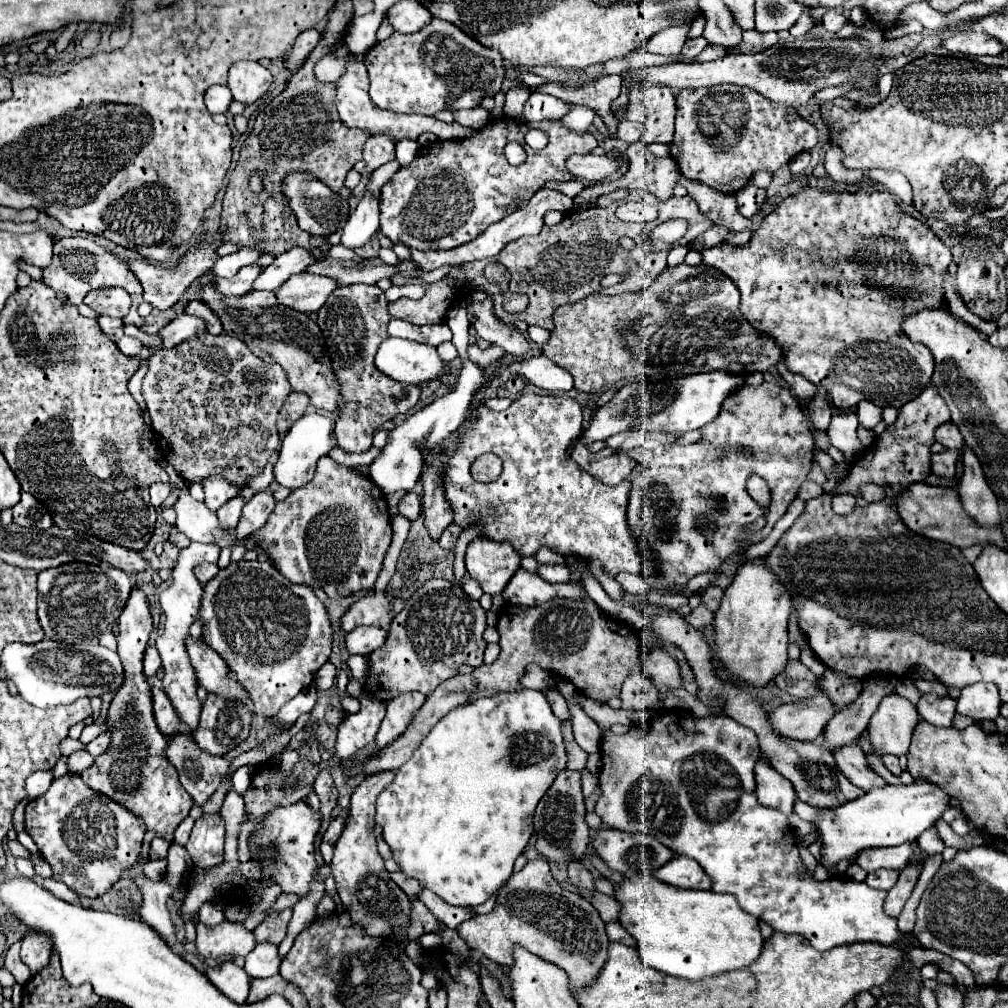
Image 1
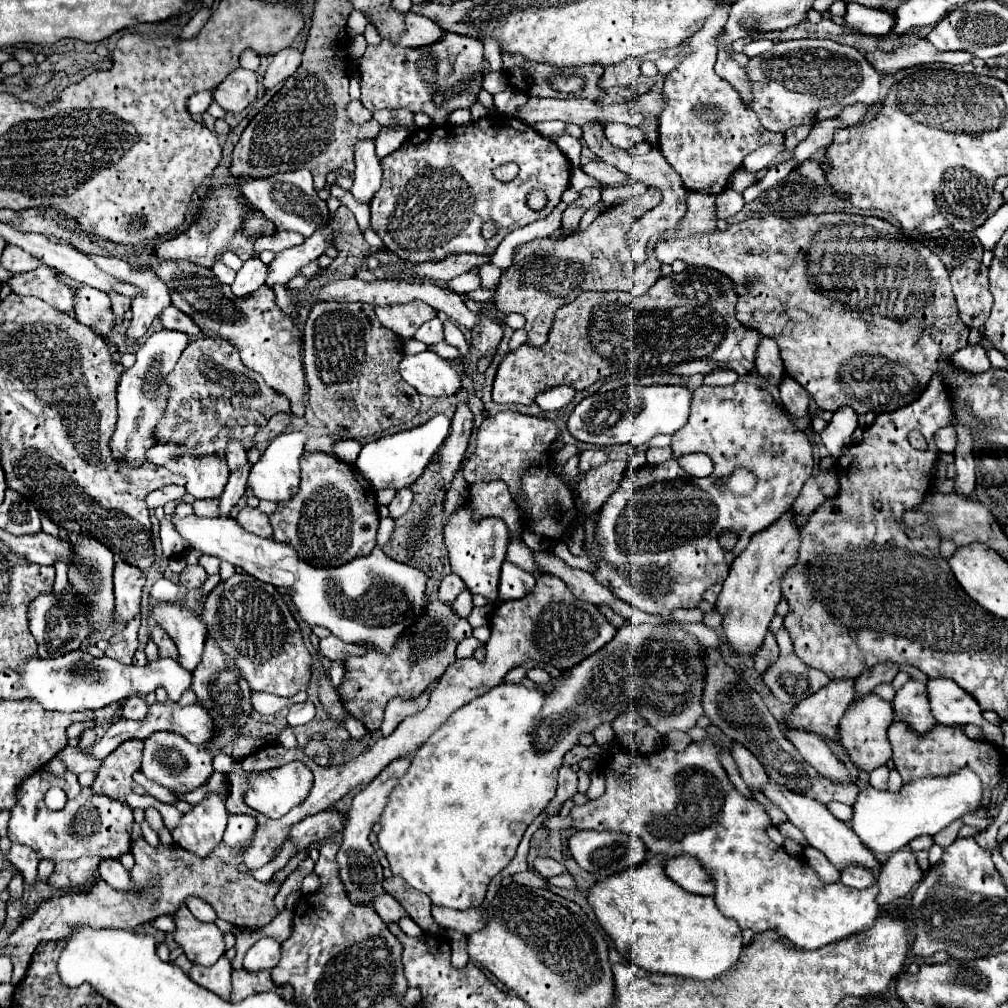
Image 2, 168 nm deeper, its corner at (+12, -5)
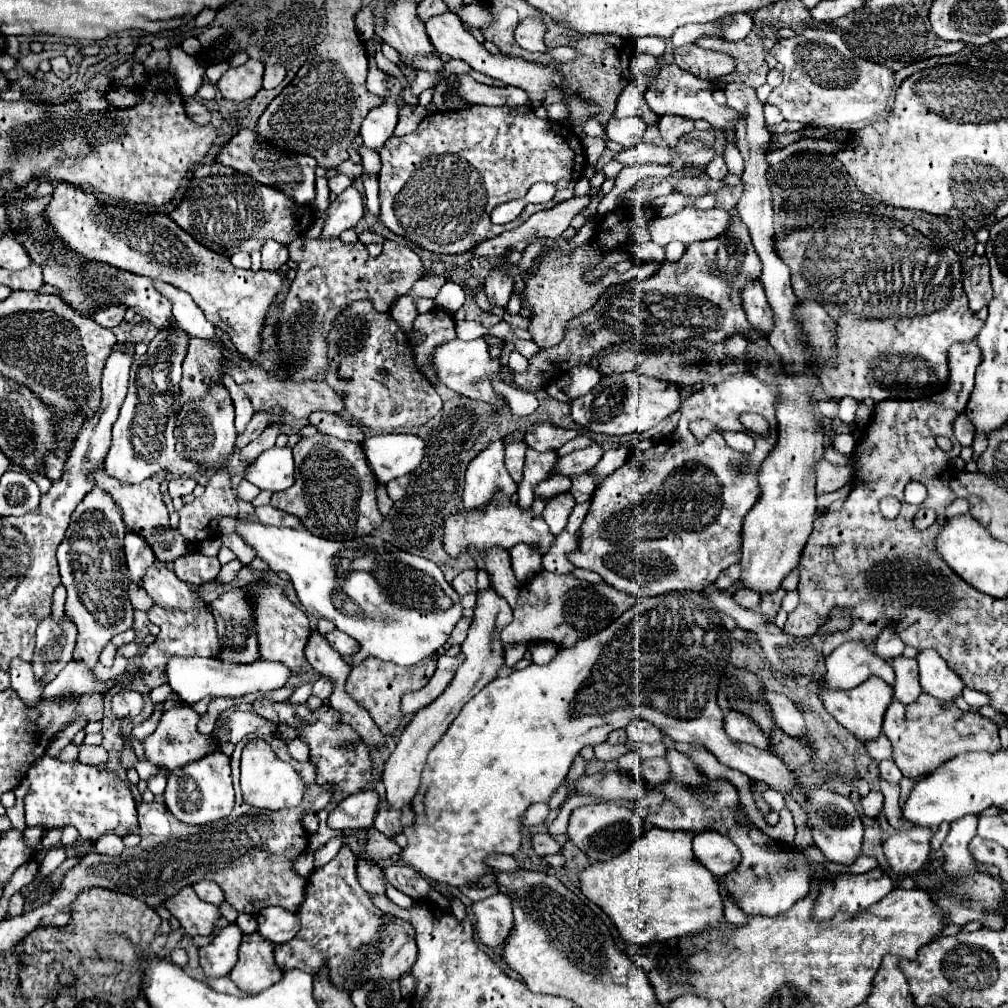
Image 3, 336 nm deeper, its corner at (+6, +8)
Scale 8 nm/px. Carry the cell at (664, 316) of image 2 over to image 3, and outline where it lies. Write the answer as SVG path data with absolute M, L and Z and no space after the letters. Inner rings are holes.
M735 216L735 222L731 224L727 238L711 240L711 242L695 242L687 246L687 252L677 262L663 262L659 272L647 280L631 280L625 284L609 286L593 304L593 308L581 312L579 316L571 318L565 330L563 340L553 346L539 350L529 358L529 366L525 372L513 372L511 370L511 384L515 388L535 392L549 384L555 384L561 380L563 374L567 374L571 368L589 364L593 356L599 356L601 350L615 346L615 344L639 344L639 346L663 346L671 342L687 342L687 340L711 340L713 344L725 342L731 336L747 336L751 330L751 324L747 322L741 292L749 282L761 280L761 262L755 252L755 246L751 242L747 226L743 226L741 218Z

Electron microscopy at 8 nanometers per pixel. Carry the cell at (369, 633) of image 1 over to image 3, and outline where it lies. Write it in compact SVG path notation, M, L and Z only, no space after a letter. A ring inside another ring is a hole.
M333 630L333 632L329 632L327 636L327 642L331 644L331 648L333 650L337 650L341 656L345 656L345 654L355 654L355 652L359 652L359 642L355 642L355 638L351 638L351 636L347 636L345 632L341 632L341 630Z

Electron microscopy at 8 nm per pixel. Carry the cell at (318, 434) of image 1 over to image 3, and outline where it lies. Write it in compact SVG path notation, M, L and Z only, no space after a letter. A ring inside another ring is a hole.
M273 446L265 450L247 470L245 478L261 490L281 492L293 486L295 482L295 466L293 466L293 450L289 446Z

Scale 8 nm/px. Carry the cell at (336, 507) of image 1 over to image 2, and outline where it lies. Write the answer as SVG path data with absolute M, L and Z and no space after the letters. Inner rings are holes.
M303 453L301 455L301 487L299 493L289 499L277 503L277 511L269 517L273 525L273 539L281 543L289 543L297 549L299 557L317 565L317 567L339 567L349 559L359 555L367 555L375 547L375 535L379 529L379 513L375 501L375 489L367 483L367 479L355 469L355 465L345 463L329 453Z

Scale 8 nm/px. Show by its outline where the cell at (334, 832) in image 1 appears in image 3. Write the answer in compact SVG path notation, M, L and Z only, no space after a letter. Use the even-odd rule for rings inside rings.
M347 844L341 846L339 854L329 864L313 870L313 874L307 878L305 900L299 906L299 920L301 920L301 930L295 934L295 938L283 946L275 946L277 966L281 970L297 968L313 976L319 974L319 970L327 968L331 984L335 988L347 990L349 994L369 980L387 980L387 982L399 980L403 974L411 970L411 966L417 960L413 926L401 918L383 914L373 904L371 894L365 892L357 880L357 856L351 852Z

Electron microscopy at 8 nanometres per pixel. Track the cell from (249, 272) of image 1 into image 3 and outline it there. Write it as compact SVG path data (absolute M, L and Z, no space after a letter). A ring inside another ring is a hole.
M269 240L267 244L263 244L261 248L261 270L279 270L281 264L285 264L289 260L287 248L279 242Z

